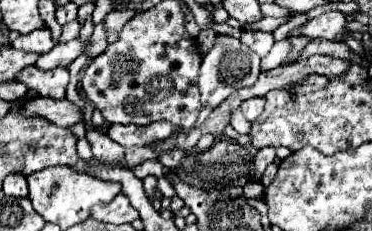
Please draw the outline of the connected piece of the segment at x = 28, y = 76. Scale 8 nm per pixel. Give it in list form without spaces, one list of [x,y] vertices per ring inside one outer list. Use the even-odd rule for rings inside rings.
[[[26,66],[22,72],[16,76],[18,82],[26,84],[30,90],[36,90],[38,96],[50,96],[56,100],[66,98],[66,86],[68,86],[68,68],[58,68],[58,70],[34,70],[32,66]]]

